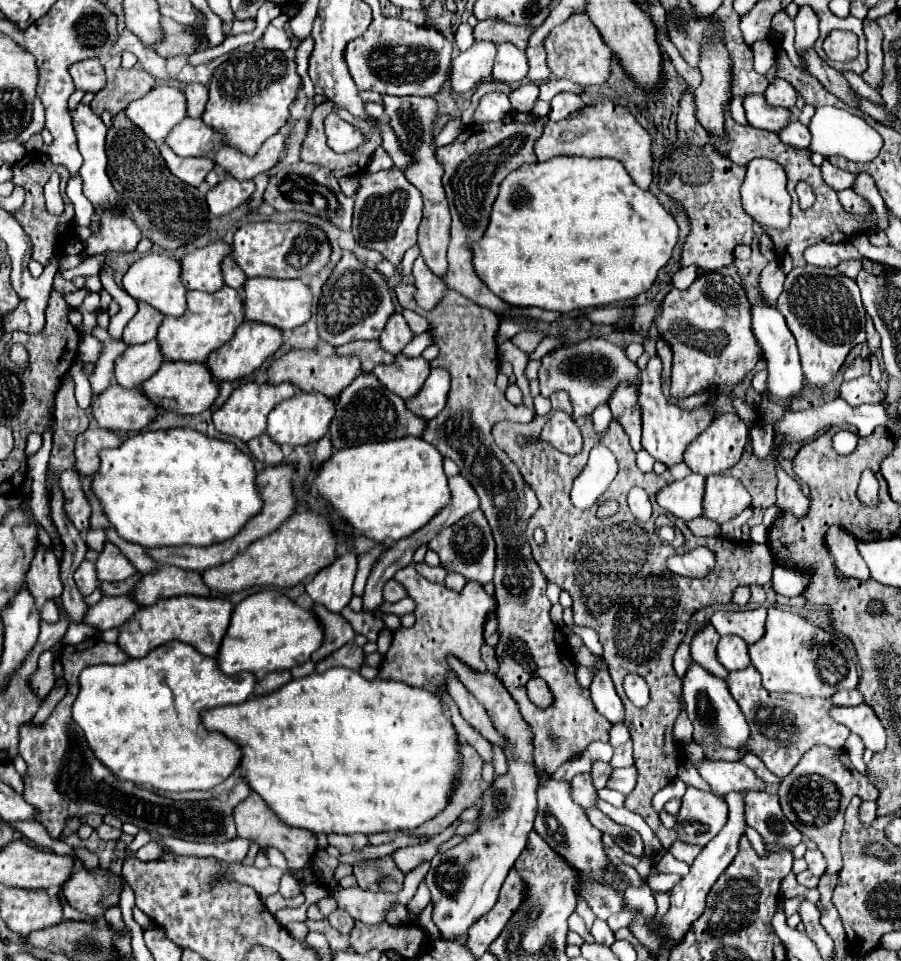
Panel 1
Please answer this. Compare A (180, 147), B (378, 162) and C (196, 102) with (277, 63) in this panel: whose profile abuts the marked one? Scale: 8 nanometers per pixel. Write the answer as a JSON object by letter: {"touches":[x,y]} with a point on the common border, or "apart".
{"A":{"touches":[211,129]},"B":"apart","C":{"touches":[207,101]}}

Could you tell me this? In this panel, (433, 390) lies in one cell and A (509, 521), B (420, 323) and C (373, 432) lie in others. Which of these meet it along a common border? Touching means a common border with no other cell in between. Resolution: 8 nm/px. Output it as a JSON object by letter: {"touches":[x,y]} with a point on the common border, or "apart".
{"A":{"touches":[449,389]},"B":"apart","C":{"touches":[413,412]}}

